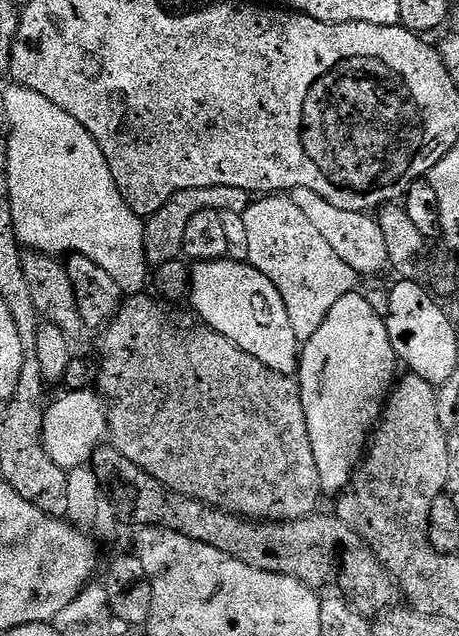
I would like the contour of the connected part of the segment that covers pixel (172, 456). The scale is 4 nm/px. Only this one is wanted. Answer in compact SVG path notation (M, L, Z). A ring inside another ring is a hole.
M152 294L129 296L121 303L116 316L99 333L100 341L97 342L96 348L100 351L101 364L96 372L95 387L101 397L110 401L108 430L111 447L126 454L130 462L146 470L146 474L158 478L158 482L162 482L170 490L186 494L190 498L205 500L207 504L213 504L224 512L246 516L249 520L301 520L304 516L313 515L317 511L316 503L322 499L322 493L318 478L318 462L314 462L314 446L310 446L310 430L306 426L306 410L302 410L299 383L292 376L278 374L278 370L262 366L258 358L246 354L246 350L230 342L230 338L204 326L192 328L190 321L183 320L178 313L171 312L168 308L171 307Z

